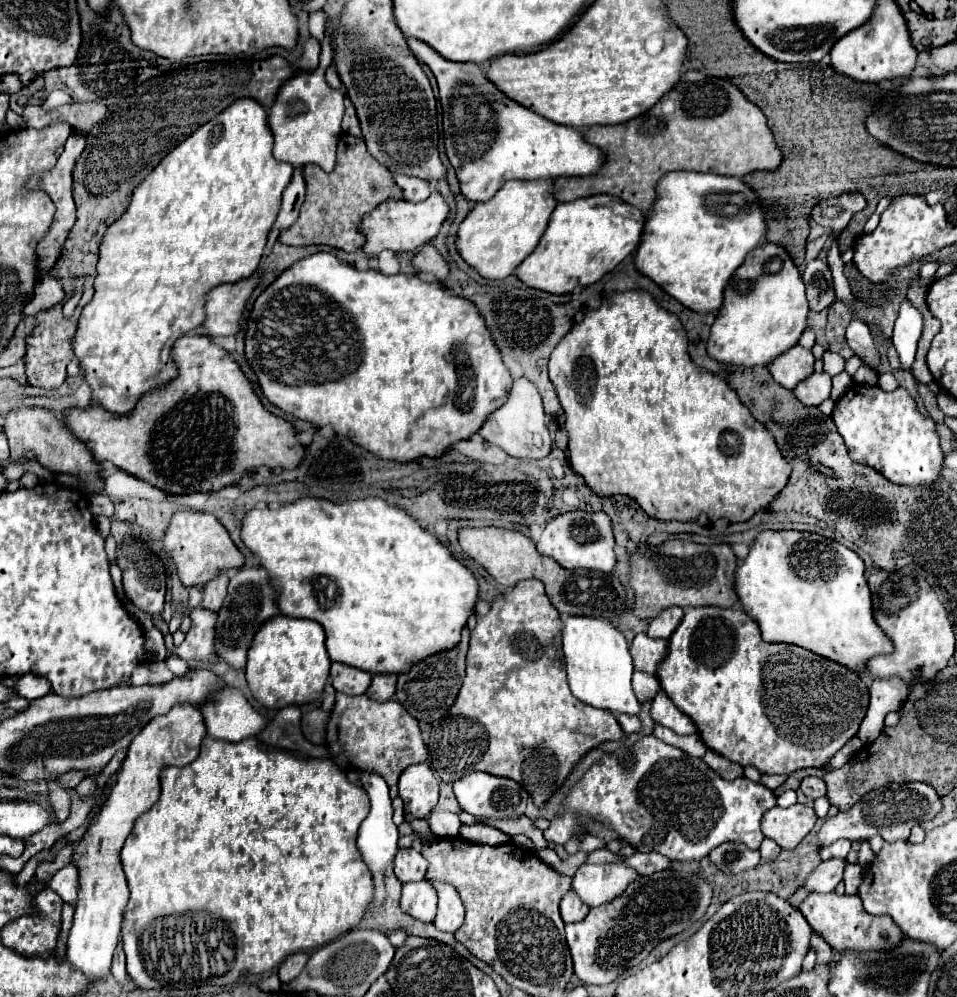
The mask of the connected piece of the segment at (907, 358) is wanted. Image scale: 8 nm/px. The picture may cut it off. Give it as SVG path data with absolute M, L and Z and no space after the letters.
M903 300L895 320L895 330L893 330L893 346L899 352L903 370L909 370L915 360L915 350L917 350L921 332L923 332L921 312L911 302Z

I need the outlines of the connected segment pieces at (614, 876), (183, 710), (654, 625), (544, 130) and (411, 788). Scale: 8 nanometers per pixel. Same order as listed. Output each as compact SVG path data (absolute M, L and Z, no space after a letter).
M623 862L583 864L573 878L573 890L579 892L585 904L603 906L621 896L637 878L639 872Z
M177 704L165 716L151 720L129 746L117 784L113 786L99 816L87 828L83 840L73 850L73 862L79 870L79 890L75 918L67 938L67 960L85 976L99 980L111 972L111 958L119 942L123 908L129 900L129 886L121 864L121 848L133 832L137 816L143 816L159 798L159 772L167 766L187 766L207 736L203 714L193 704Z
M669 608L667 612L663 612L661 616L651 620L647 634L651 638L665 638L665 640L669 640L671 634L675 632L675 628L679 626L681 618L683 618L683 610L681 608Z
M407 38L411 52L425 62L441 86L445 152L455 168L461 194L471 202L487 202L509 180L537 180L559 176L589 176L601 168L601 152L581 140L581 132L545 120L529 108L501 96L483 76L481 66L451 62L427 44Z
M423 762L405 768L399 778L399 796L409 816L427 818L431 814L439 798L439 784L429 764Z

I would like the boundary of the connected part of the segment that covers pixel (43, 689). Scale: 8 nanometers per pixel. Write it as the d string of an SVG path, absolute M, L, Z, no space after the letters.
M29 672L29 674L19 676L19 680L15 684L15 692L27 700L37 700L51 692L51 684L49 684L49 680Z

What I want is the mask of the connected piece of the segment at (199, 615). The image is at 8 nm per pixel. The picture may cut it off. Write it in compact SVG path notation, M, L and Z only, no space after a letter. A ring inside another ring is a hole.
M189 612L193 626L187 632L187 638L181 646L172 643L172 634L164 635L166 648L173 651L183 660L201 660L201 662L217 662L217 650L215 650L215 624L217 614L215 612Z

